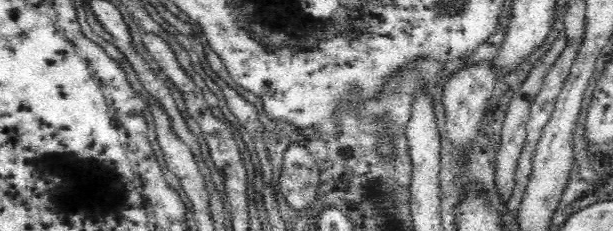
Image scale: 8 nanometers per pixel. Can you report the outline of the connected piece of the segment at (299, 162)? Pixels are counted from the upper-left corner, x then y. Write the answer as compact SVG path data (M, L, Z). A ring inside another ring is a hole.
M291 144L285 149L279 190L295 210L303 210L316 198L319 167L305 145Z

